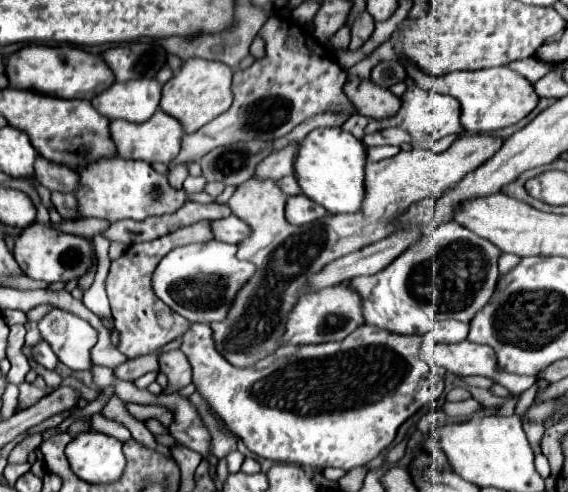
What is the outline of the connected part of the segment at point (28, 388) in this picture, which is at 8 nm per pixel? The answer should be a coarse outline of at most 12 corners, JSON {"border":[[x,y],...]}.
{"border":[[29,382],[19,386],[19,406],[27,408],[53,392],[39,390]]}

